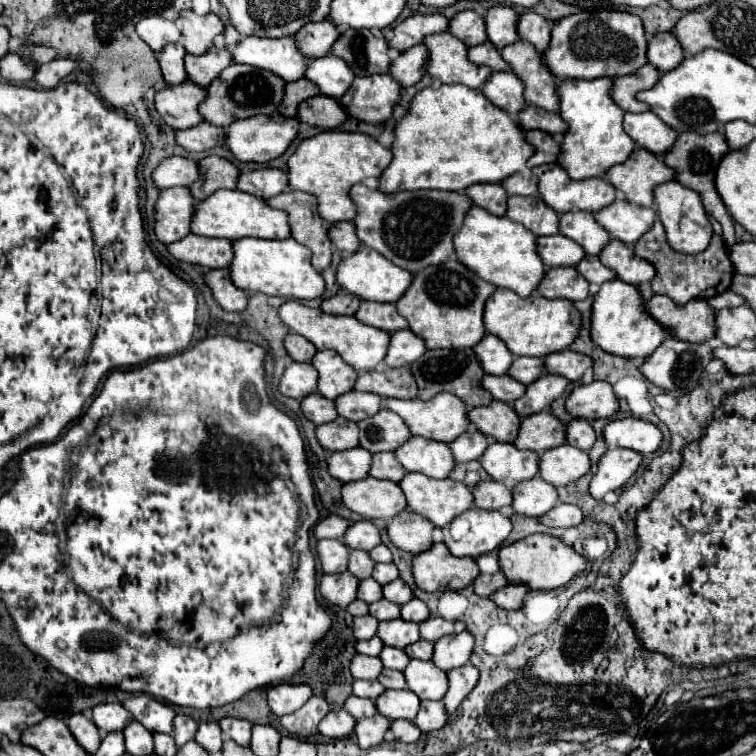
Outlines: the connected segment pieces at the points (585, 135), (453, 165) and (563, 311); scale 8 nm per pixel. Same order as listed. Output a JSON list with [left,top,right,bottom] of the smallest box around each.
[[556,78,634,180],[378,84,534,194],[484,288,578,358]]

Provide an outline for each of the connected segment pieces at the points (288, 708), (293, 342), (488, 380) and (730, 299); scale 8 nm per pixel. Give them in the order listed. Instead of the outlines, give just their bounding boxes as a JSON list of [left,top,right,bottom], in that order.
[[268,682,312,716],[284,332,316,362],[482,374,526,402],[708,290,744,310]]

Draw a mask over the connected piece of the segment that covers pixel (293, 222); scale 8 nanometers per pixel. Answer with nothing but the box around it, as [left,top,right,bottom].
[266,190,332,272]

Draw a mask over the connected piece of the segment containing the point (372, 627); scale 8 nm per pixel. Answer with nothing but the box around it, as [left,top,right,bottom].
[352,616,378,640]

